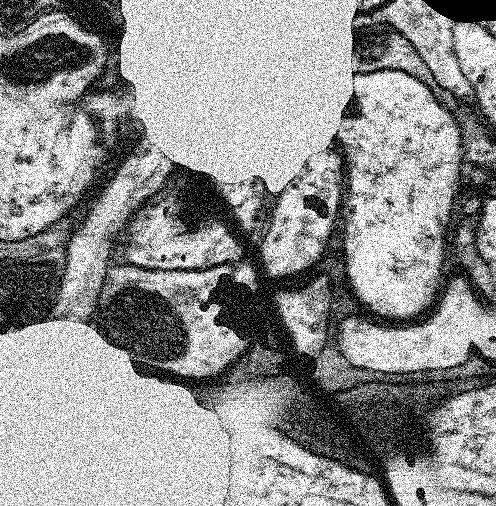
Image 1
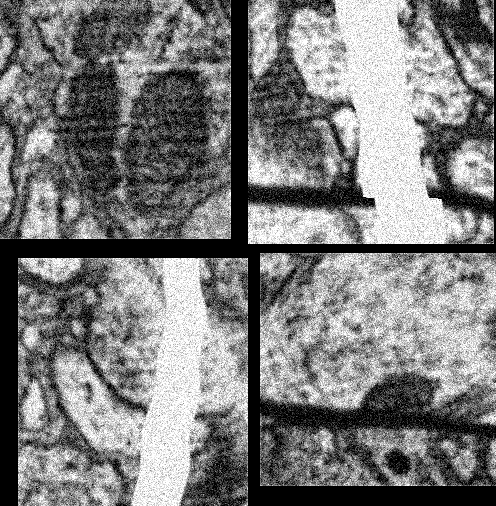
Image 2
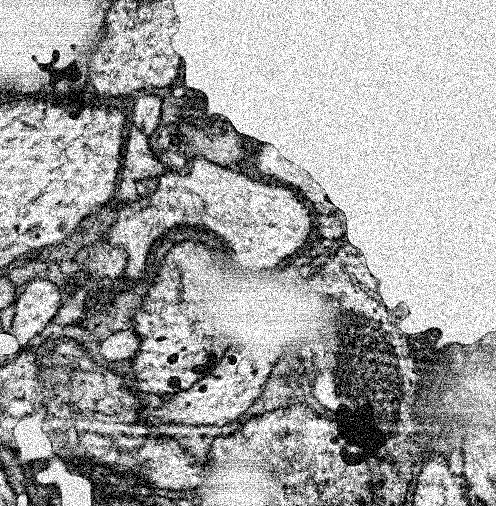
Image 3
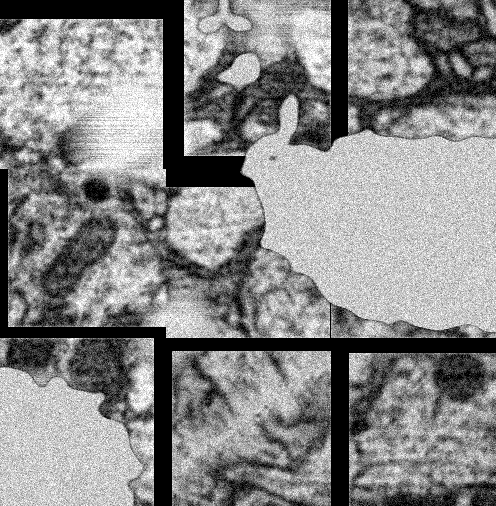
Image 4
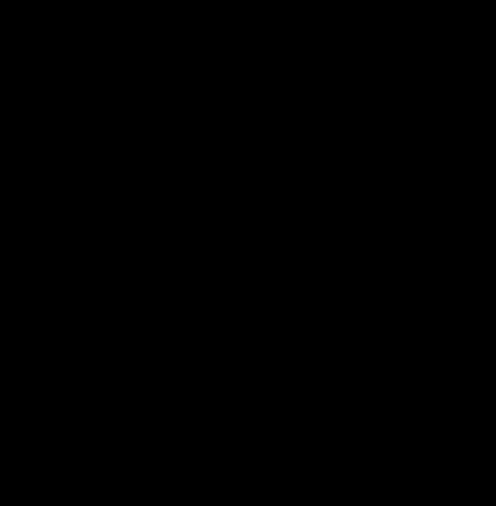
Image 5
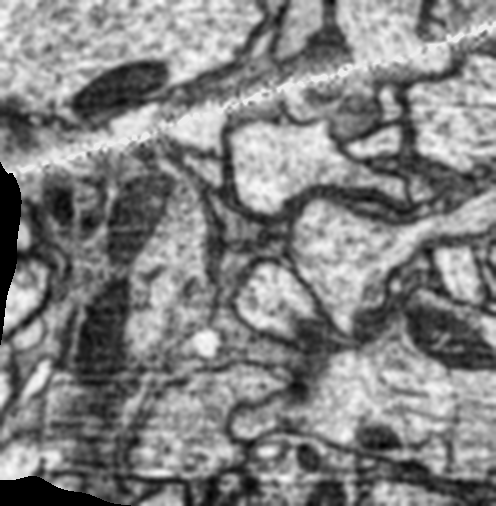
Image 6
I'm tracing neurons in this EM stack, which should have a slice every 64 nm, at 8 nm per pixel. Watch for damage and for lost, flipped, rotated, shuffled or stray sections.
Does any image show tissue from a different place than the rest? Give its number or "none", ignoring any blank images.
1

